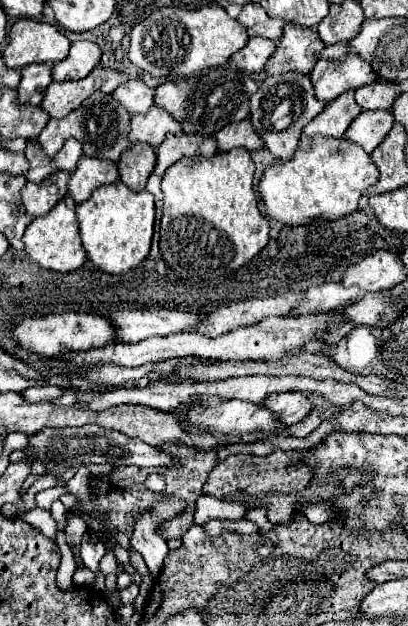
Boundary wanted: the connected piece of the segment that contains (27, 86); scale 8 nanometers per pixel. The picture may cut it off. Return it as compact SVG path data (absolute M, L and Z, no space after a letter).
M28 64L20 70L22 80L18 84L18 98L22 104L38 106L46 88L52 82L52 70L48 64Z

